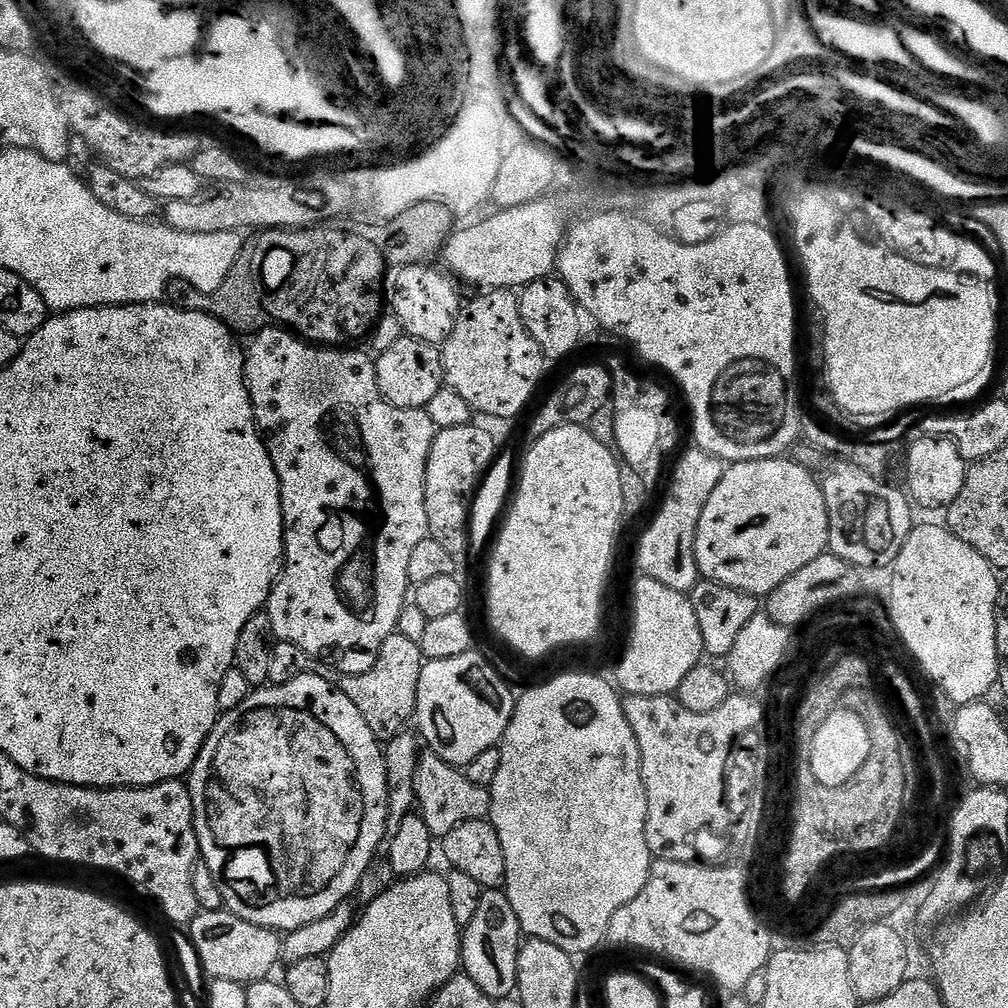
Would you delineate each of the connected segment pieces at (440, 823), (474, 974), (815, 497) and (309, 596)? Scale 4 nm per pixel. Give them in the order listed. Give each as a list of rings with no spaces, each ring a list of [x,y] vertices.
[[[431,754],[421,755],[417,762],[415,789],[415,807],[418,809],[418,815],[426,822],[433,838],[443,838],[446,834],[450,834],[450,830],[462,826],[462,822],[488,820],[492,811],[492,793],[489,789],[474,786],[474,782],[470,782],[470,778],[466,778],[466,774],[457,765],[448,764],[442,758]]]
[[[481,891],[478,911],[462,928],[460,962],[463,975],[469,976],[482,990],[482,994],[486,994],[490,999],[497,1002],[509,999],[516,992],[521,943],[518,914],[514,914],[514,906],[510,906],[507,891]]]
[[[788,459],[741,460],[725,467],[723,478],[714,486],[714,494],[710,494],[710,502],[706,502],[706,510],[702,510],[696,531],[696,561],[703,579],[766,598],[790,574],[798,574],[802,566],[825,555],[828,519],[821,481]]]
[[[280,326],[264,328],[253,335],[250,342],[252,345],[247,345],[244,358],[244,380],[248,383],[250,402],[256,415],[256,427],[266,437],[268,453],[278,474],[284,515],[284,566],[279,580],[268,595],[266,605],[273,637],[285,644],[298,646],[321,665],[329,664],[330,667],[337,668],[335,671],[341,676],[366,674],[378,662],[386,638],[396,632],[398,618],[409,599],[410,554],[414,551],[414,546],[418,546],[418,542],[429,539],[426,522],[426,462],[430,458],[430,446],[438,429],[434,422],[430,422],[430,414],[423,408],[395,408],[392,404],[387,404],[376,381],[373,357],[367,351],[344,352],[348,350],[329,350],[324,346],[313,346]]]

